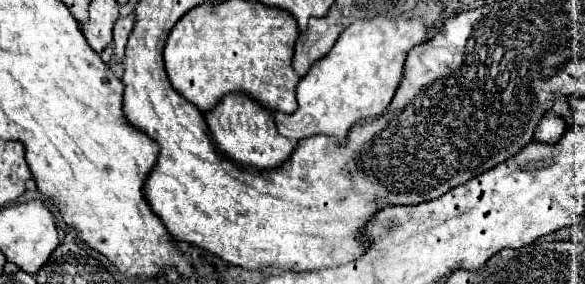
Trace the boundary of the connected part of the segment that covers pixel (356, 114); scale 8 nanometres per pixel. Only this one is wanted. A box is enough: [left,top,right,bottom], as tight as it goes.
[274,19,426,143]

